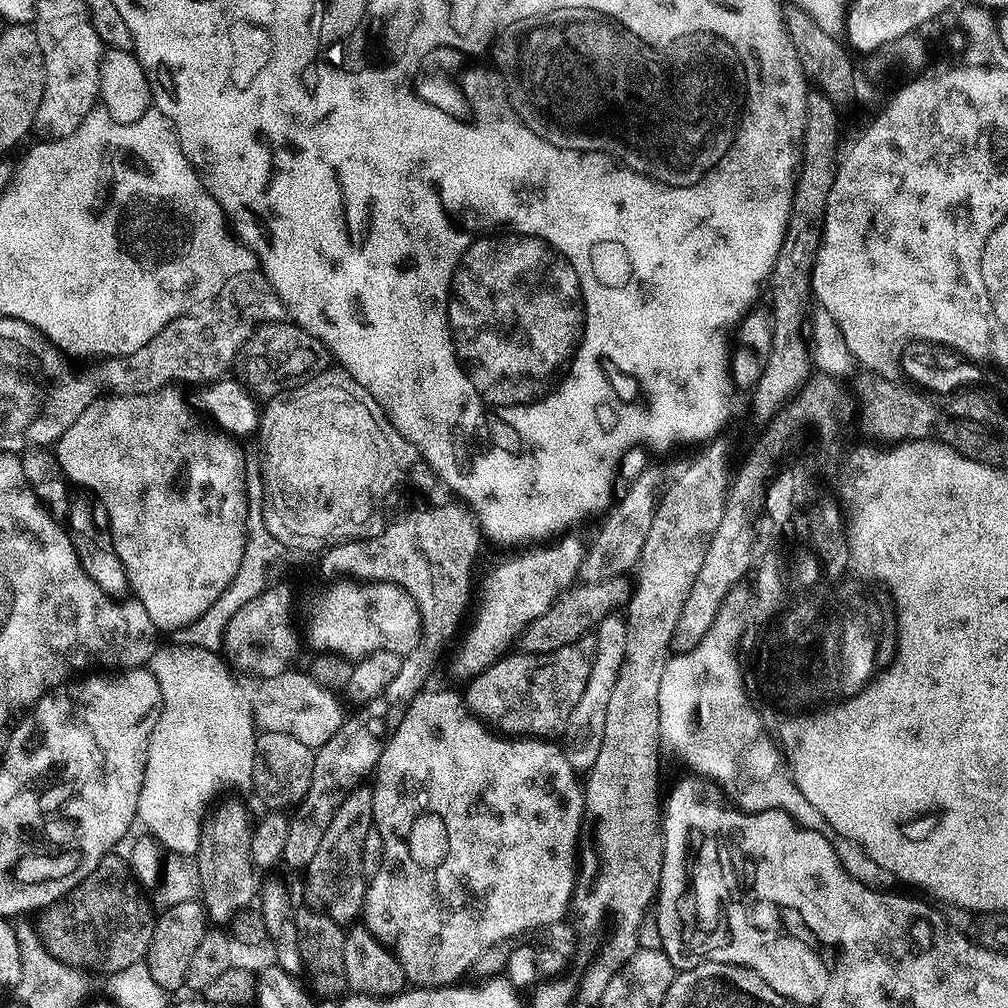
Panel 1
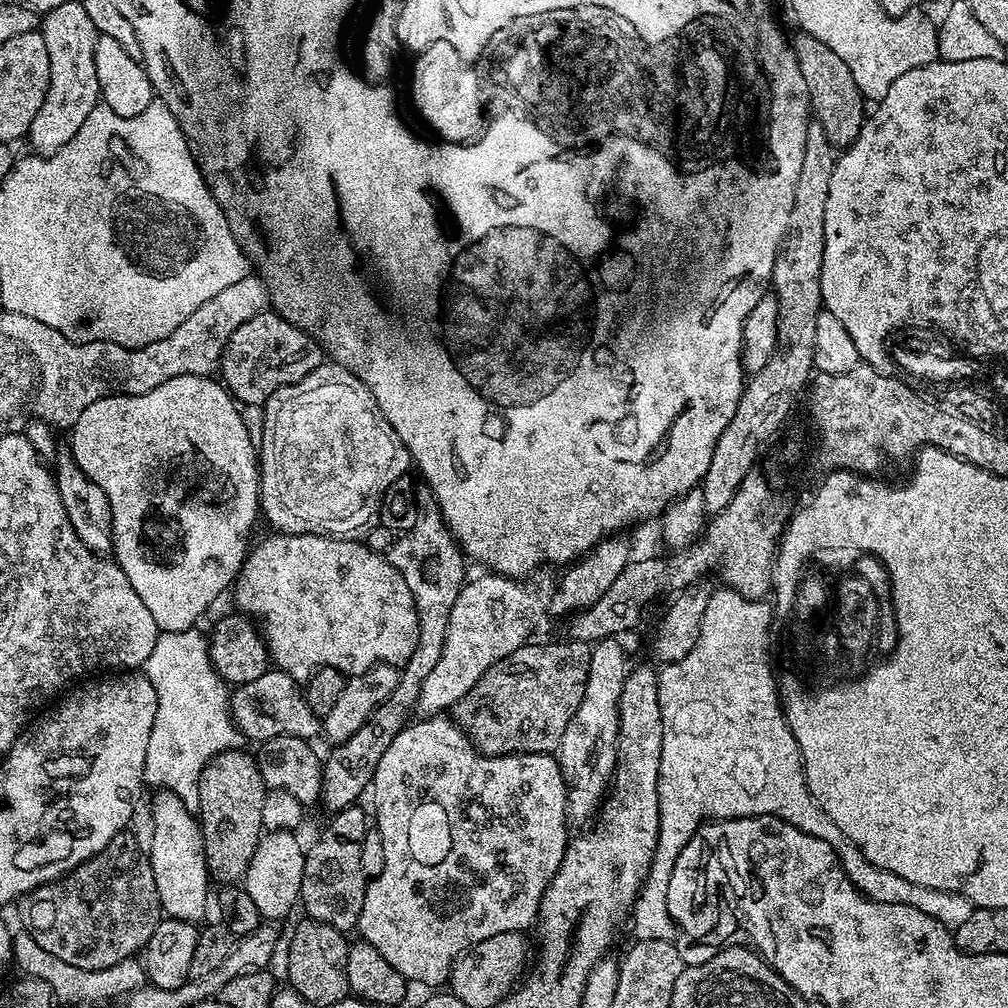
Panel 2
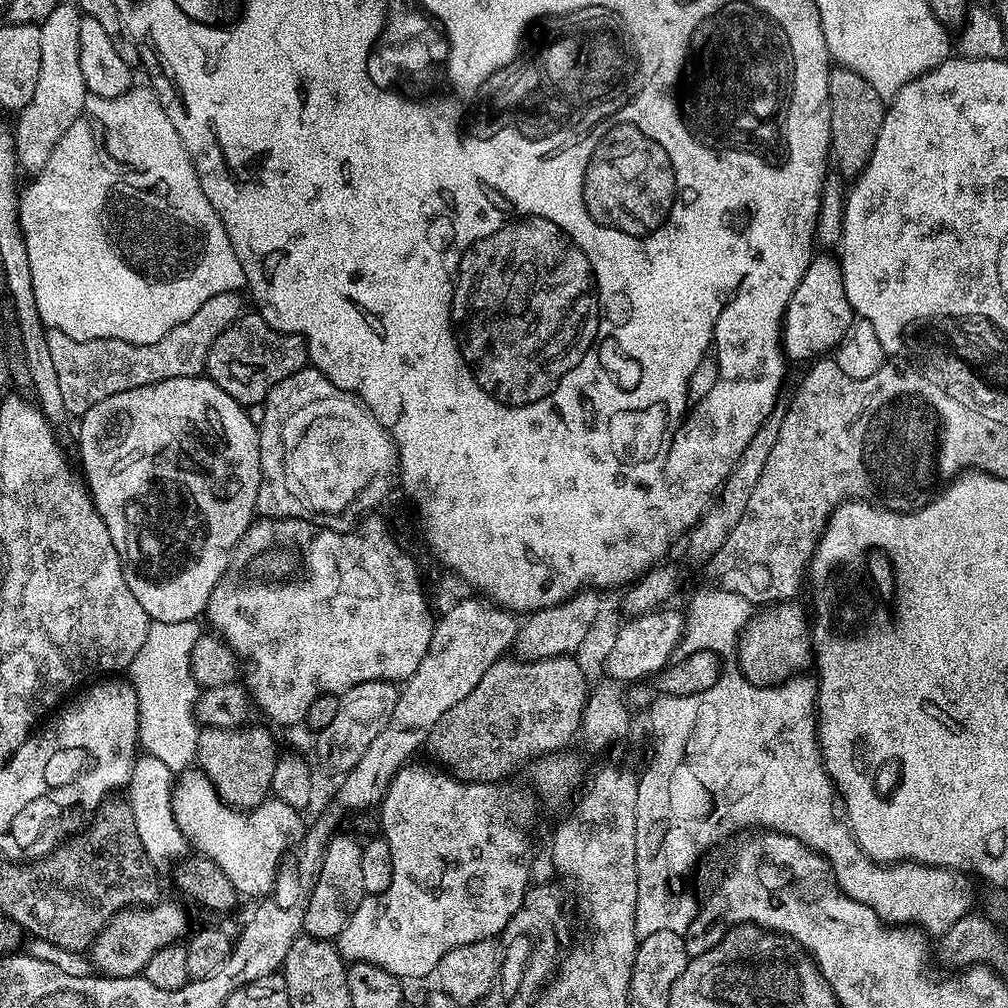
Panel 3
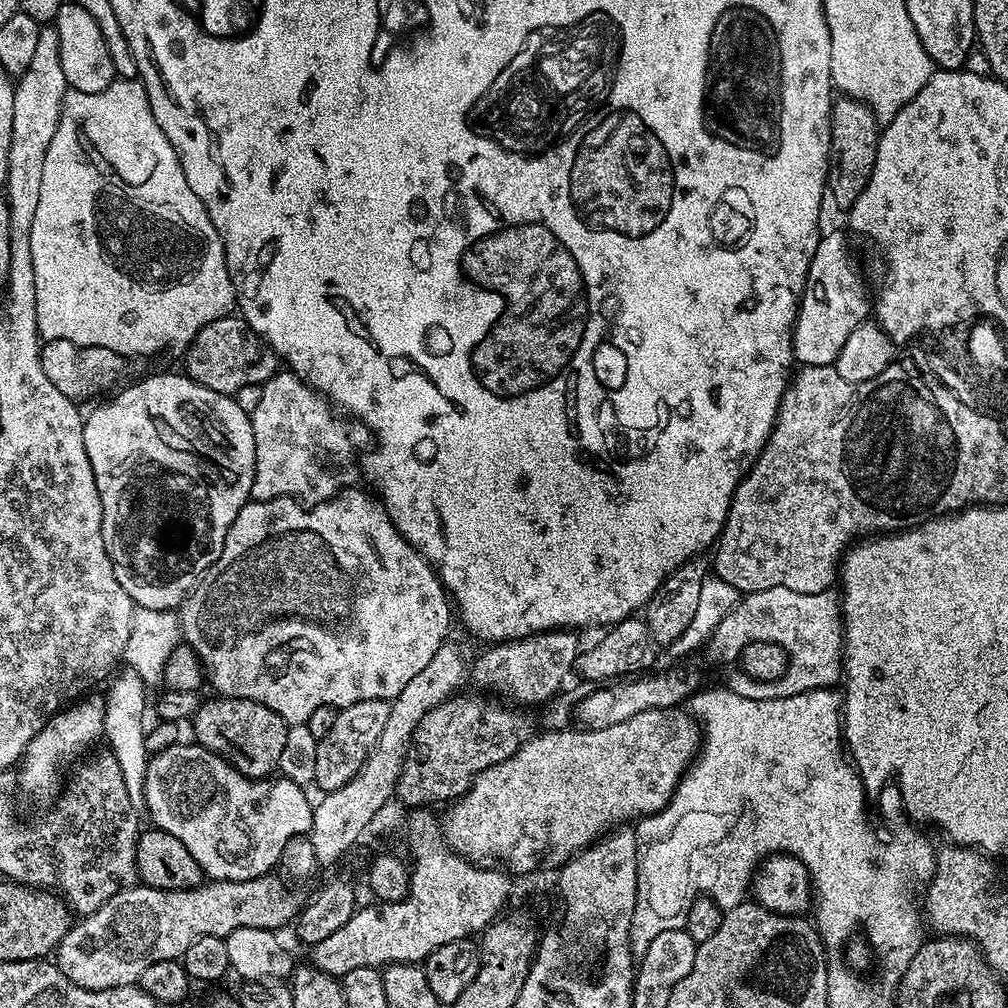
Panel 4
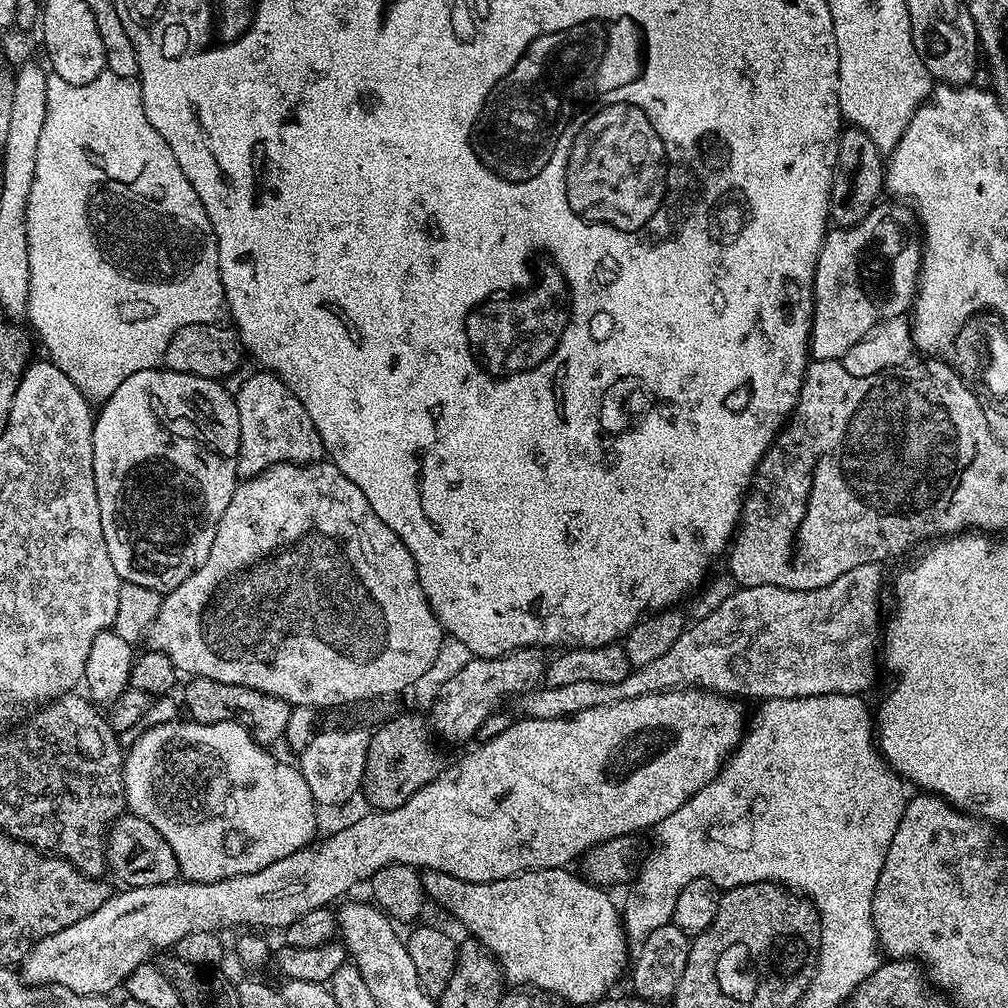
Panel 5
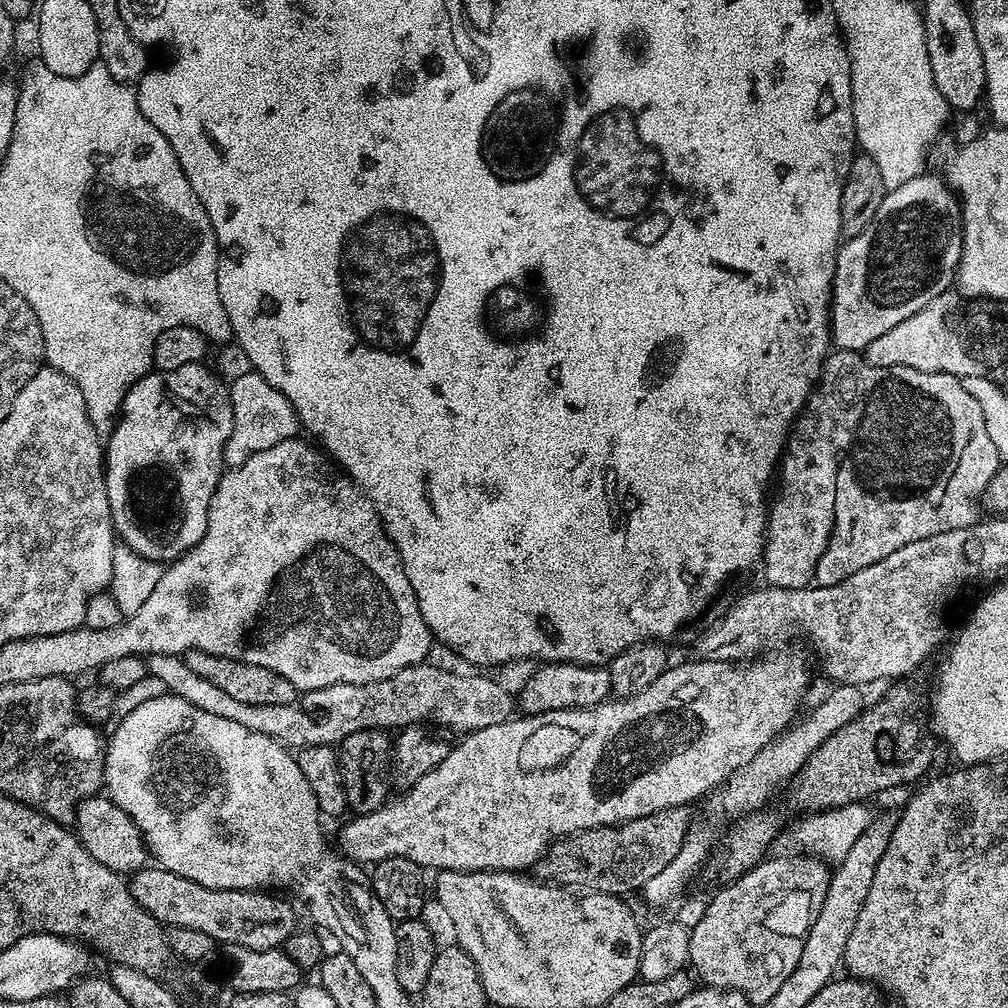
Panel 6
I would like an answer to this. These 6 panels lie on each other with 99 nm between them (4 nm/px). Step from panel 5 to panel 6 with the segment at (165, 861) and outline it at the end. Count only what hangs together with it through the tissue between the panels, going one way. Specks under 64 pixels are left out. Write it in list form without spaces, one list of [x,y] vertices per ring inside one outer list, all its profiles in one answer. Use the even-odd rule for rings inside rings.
[[[97,794],[89,796],[87,800],[76,805],[76,819],[74,831],[80,838],[80,845],[87,850],[94,862],[102,862],[110,870],[121,874],[131,874],[142,870],[150,860],[150,853],[144,836],[138,830],[138,826],[114,801],[107,795]]]

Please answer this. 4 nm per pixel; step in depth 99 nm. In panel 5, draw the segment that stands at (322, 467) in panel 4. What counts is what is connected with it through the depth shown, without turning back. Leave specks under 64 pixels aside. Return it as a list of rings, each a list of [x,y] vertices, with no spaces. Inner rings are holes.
[[[256,370],[241,382],[240,389],[235,389],[234,399],[240,423],[240,453],[236,463],[240,480],[254,478],[275,464],[314,464],[325,459],[324,443],[314,422],[310,422],[310,414],[306,414],[302,402],[294,398],[279,376]]]

